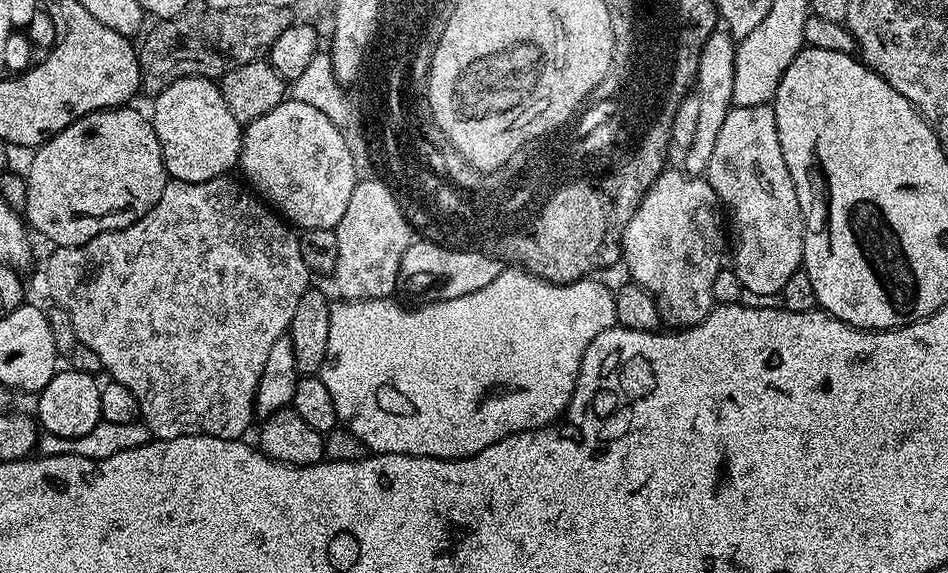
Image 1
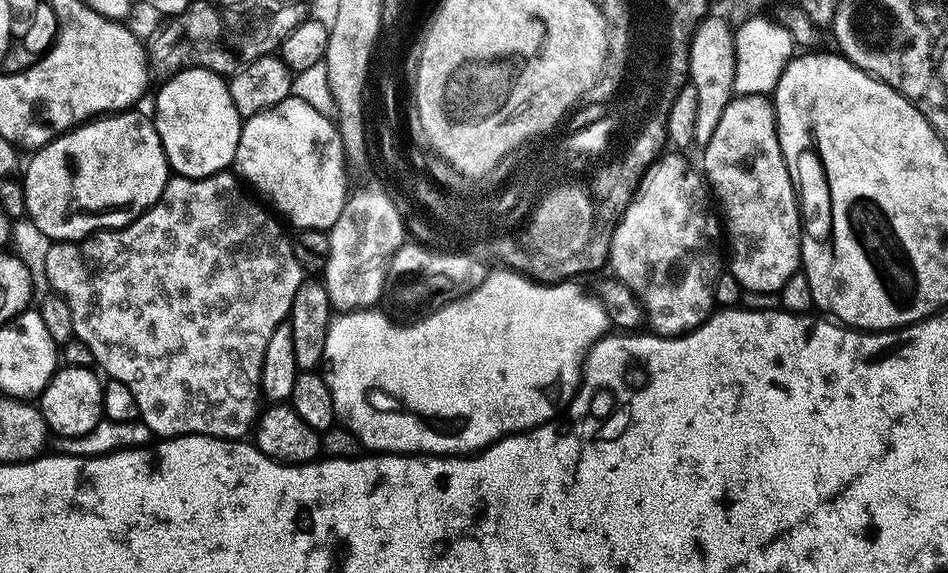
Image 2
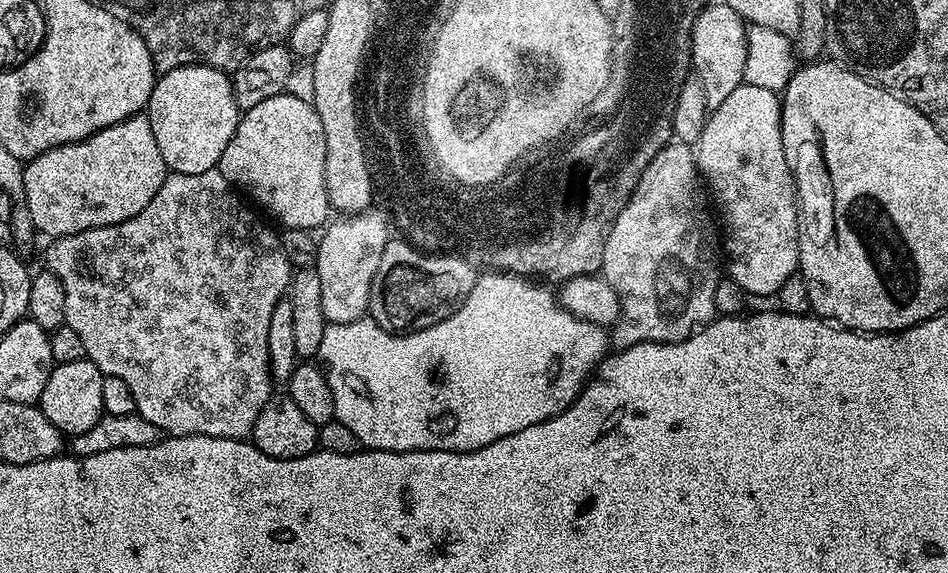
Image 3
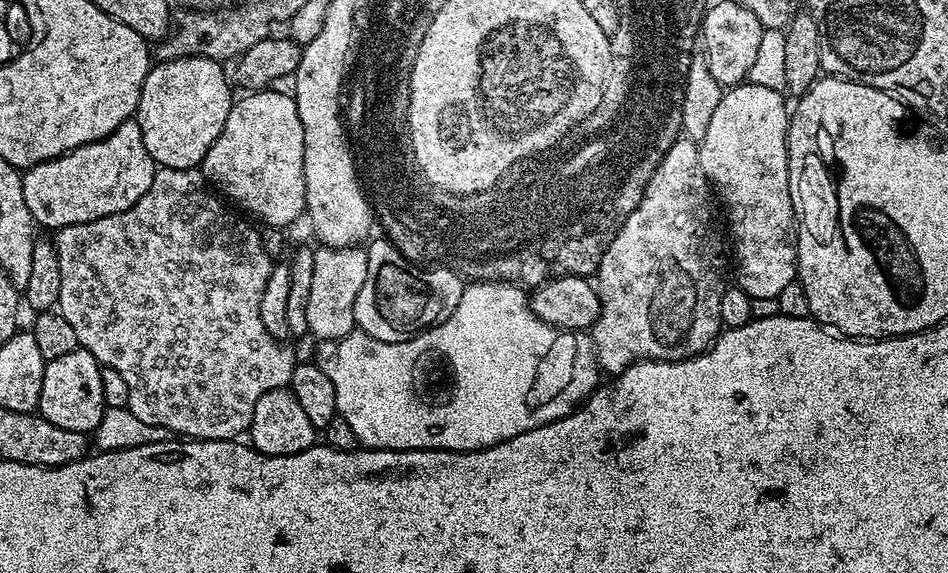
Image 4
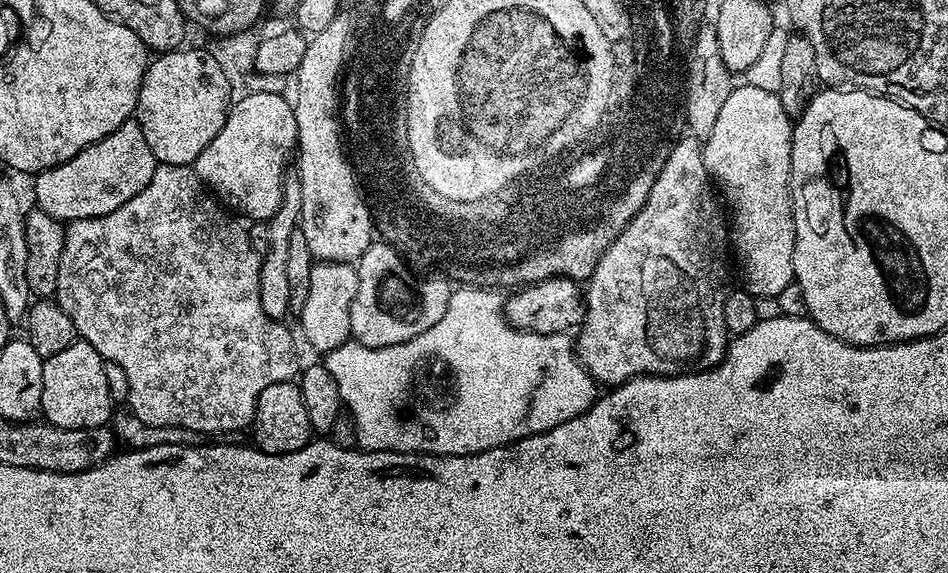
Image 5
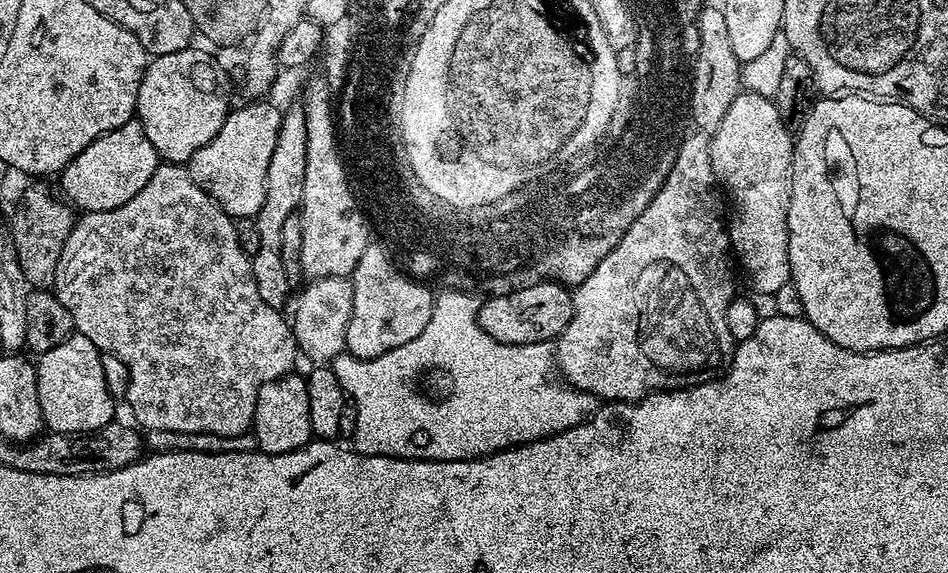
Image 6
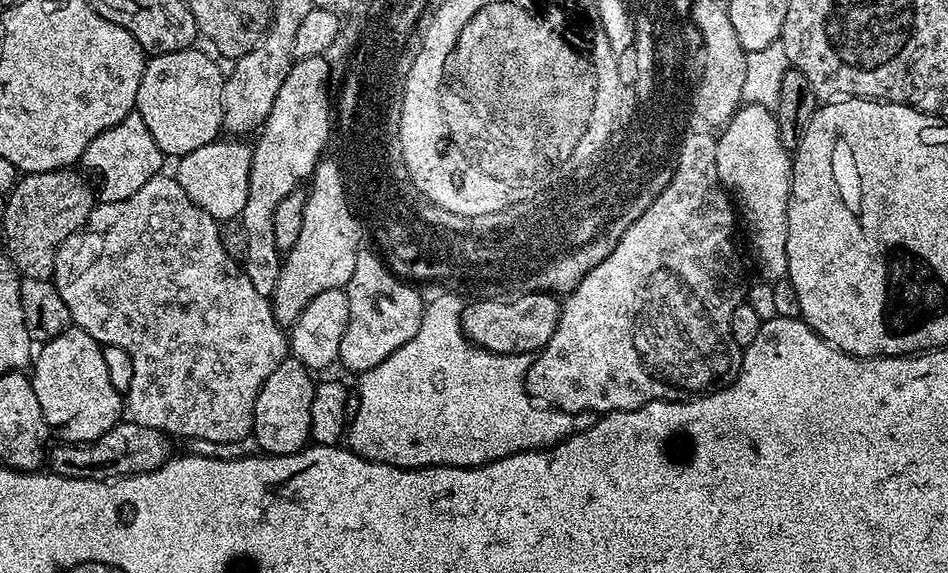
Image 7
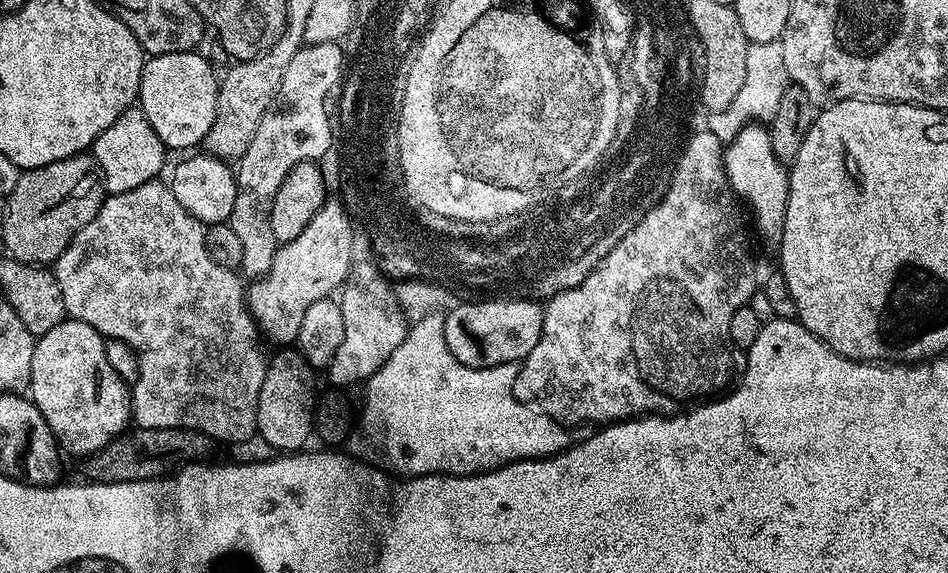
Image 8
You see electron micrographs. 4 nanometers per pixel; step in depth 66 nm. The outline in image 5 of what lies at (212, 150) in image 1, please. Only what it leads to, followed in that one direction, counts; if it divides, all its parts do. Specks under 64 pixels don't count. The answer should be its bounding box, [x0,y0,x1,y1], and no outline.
[134,47,230,165]

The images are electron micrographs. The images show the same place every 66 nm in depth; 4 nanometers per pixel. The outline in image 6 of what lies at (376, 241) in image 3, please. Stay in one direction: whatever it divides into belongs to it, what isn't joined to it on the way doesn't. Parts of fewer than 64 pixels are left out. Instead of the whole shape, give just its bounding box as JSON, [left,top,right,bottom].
[291,276,354,362]

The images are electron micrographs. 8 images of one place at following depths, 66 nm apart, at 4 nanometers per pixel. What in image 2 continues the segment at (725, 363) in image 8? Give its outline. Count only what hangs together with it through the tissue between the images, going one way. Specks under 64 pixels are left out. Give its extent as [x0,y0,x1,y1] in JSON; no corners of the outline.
[608,150,722,337]

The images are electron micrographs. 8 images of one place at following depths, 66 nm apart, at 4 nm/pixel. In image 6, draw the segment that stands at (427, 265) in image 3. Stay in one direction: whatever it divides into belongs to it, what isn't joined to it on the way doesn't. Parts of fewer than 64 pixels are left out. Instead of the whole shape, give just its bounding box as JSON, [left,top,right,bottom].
[344,242,434,360]

